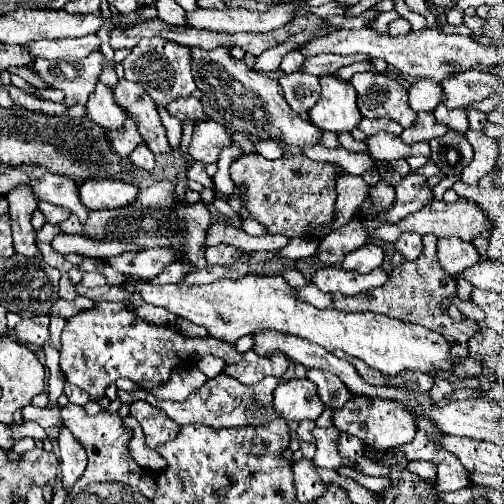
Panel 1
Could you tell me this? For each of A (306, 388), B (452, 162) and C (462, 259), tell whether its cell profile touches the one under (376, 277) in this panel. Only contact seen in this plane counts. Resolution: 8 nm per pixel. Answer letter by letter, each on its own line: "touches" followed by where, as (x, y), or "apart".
A: apart
B: apart
C: apart

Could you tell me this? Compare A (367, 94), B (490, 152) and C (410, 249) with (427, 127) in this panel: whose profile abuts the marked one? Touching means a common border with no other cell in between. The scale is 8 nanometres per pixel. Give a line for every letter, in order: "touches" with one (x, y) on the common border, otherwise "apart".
A: touches (413, 122)
B: apart
C: apart

